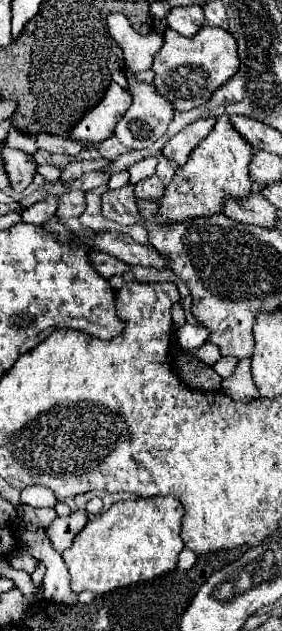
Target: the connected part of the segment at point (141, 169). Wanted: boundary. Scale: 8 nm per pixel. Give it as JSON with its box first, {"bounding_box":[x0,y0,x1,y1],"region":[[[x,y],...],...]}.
{"bounding_box":[128,157,156,185],"region":[[[148,157],[148,159],[142,159],[142,161],[134,163],[134,165],[130,165],[128,167],[128,173],[130,173],[130,181],[128,183],[136,185],[138,181],[150,177],[154,173],[154,169],[156,169],[156,157]]]}

